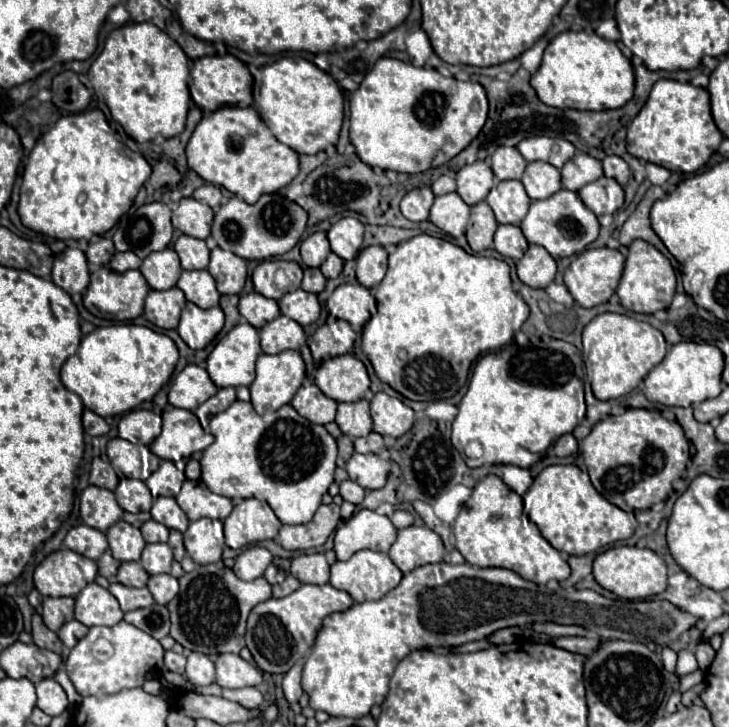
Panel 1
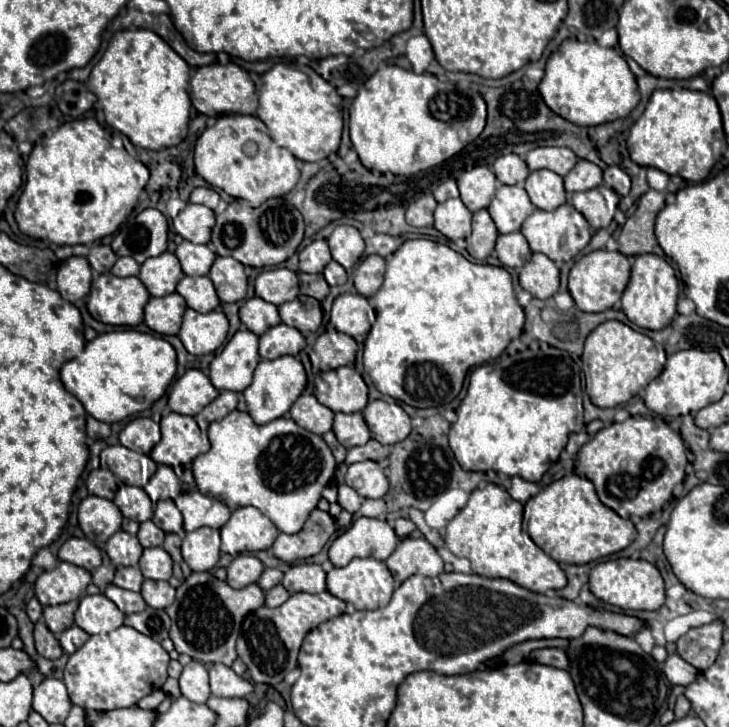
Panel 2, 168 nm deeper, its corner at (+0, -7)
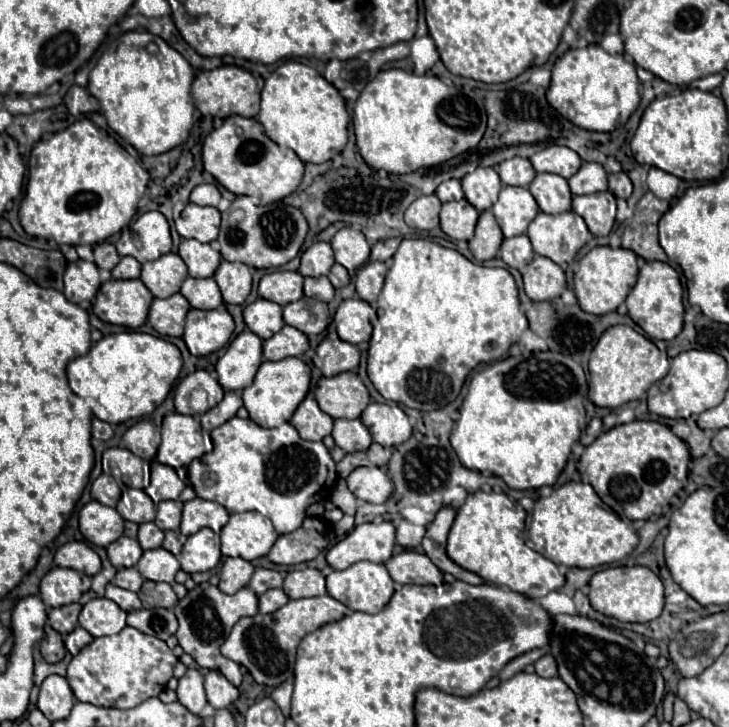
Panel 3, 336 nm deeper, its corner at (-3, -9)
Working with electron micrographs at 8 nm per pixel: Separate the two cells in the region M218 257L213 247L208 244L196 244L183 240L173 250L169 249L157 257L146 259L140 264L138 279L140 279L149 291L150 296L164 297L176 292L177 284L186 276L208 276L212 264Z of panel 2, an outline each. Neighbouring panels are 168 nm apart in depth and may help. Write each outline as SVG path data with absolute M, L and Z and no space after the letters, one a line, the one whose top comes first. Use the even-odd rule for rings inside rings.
M187 240L181 241L173 252L186 276L208 276L212 264L218 257L211 245L191 243Z
M169 249L157 257L146 259L140 264L138 279L149 291L150 296L164 297L176 292L177 284L186 275L173 250Z

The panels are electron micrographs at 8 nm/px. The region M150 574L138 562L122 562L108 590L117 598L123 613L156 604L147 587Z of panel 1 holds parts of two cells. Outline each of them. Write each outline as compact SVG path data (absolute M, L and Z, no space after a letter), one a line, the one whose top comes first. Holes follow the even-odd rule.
M122 562L119 565L119 570L115 580L123 584L123 586L133 588L147 587L150 574L146 572L138 562Z
M113 580L108 590L117 598L123 613L132 612L132 610L137 610L139 608L149 608L153 606L153 604L156 604L153 595L151 595L150 590L146 587L127 587Z

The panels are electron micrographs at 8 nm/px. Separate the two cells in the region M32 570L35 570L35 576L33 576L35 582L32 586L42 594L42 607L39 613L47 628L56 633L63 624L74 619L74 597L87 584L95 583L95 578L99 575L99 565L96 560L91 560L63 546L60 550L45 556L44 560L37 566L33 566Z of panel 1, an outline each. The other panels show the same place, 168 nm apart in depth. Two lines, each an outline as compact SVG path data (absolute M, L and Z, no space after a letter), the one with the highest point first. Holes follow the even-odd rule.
M62 547L44 557L35 570L32 583L42 597L76 597L87 584L95 583L99 575L96 560Z
M42 597L39 613L47 628L56 633L63 624L74 619L74 605L74 597Z

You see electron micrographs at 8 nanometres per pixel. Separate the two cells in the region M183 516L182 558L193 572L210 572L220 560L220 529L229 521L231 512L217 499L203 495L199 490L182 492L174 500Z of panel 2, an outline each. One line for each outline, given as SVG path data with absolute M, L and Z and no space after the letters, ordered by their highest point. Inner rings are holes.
M199 490L180 493L174 503L183 516L185 533L205 526L220 530L231 516L228 507L223 505L221 501L211 499Z
M199 527L183 534L182 558L193 572L213 571L222 555L220 545L220 530Z

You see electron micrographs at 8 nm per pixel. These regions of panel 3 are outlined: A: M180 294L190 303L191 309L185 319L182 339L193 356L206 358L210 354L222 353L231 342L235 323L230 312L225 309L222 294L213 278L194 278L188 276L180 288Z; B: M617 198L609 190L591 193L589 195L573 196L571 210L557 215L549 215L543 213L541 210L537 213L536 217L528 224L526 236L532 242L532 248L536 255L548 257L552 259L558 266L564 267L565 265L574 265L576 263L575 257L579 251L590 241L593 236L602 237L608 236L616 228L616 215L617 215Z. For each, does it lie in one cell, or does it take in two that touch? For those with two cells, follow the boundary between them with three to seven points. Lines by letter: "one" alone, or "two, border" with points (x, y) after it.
A: two, border (224, 306), (218, 306), (209, 310), (191, 308)
B: two, border (571, 210), (583, 220), (592, 236)

